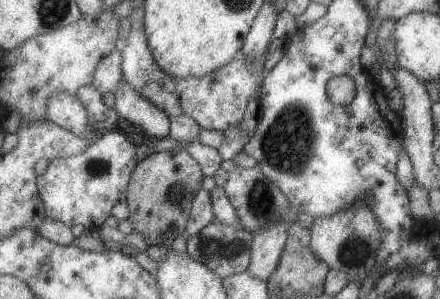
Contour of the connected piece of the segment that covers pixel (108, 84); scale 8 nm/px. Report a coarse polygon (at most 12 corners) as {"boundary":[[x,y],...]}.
{"boundary":[[122,48],[107,54],[91,82],[102,94],[124,81]]}

